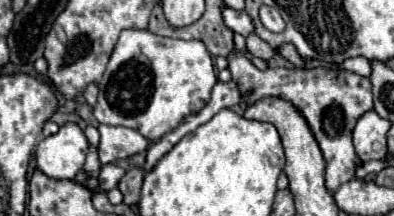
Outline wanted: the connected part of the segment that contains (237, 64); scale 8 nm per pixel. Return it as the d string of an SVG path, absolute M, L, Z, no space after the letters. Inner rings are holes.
M234 49L228 57L228 69L232 73L232 81L238 85L244 101L240 103L242 109L254 105L264 97L278 97L292 103L302 117L306 119L308 127L312 129L324 159L326 159L326 189L336 191L344 183L354 177L356 165L360 163L354 147L352 147L352 129L356 121L374 109L372 105L372 83L366 77L360 77L352 71L344 69L326 69L326 67L276 67L260 71L252 65L252 61L238 49Z

